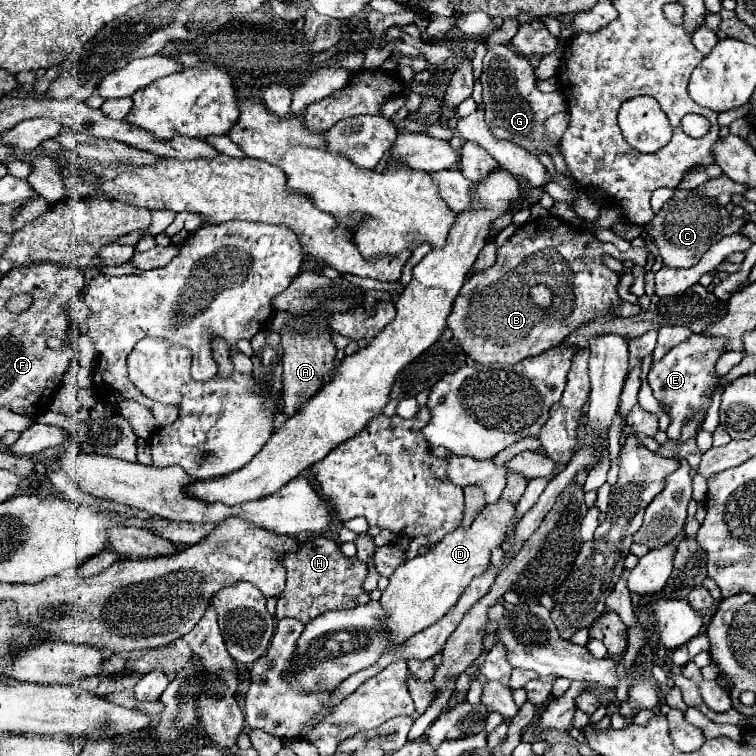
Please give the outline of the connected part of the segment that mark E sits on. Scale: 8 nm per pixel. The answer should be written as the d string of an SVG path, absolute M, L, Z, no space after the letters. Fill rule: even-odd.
M692 334L688 340L674 346L654 368L648 372L648 382L654 390L654 398L668 406L670 426L666 430L670 440L678 440L684 424L688 424L700 410L708 410L712 404L712 392L718 386L716 362L726 352L728 338L710 338L706 334Z

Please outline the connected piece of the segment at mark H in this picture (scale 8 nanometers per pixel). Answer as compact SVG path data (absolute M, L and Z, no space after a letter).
M326 536L308 540L296 552L282 556L280 562L286 568L288 580L276 604L276 618L296 618L302 624L308 624L328 610L356 608L370 602L370 594L362 588L362 582L368 576L368 566L356 556L346 558L338 544Z

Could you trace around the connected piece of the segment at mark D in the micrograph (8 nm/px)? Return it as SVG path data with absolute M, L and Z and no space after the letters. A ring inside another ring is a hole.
M510 500L486 504L472 526L458 528L456 532L444 536L444 540L440 540L428 554L418 554L396 568L380 598L380 604L390 614L388 638L394 642L404 642L444 616L464 594L468 584L490 568L492 550L500 548L508 540L508 534L514 534L516 526L512 526L512 520L516 518L516 504Z

